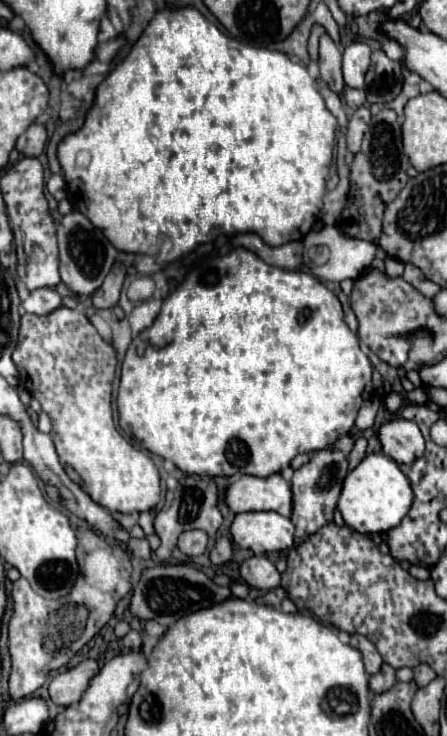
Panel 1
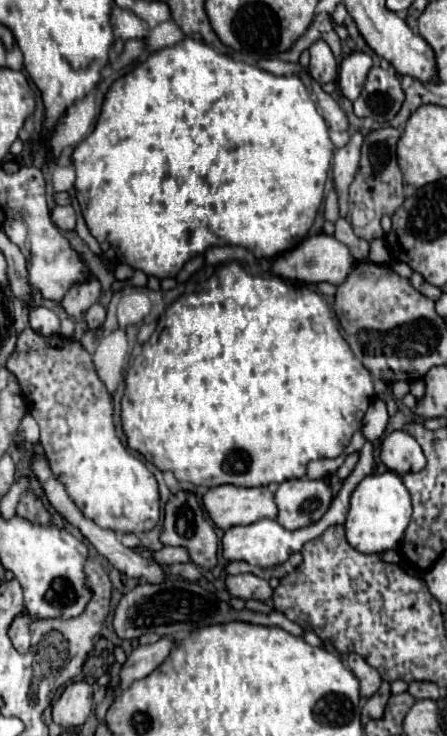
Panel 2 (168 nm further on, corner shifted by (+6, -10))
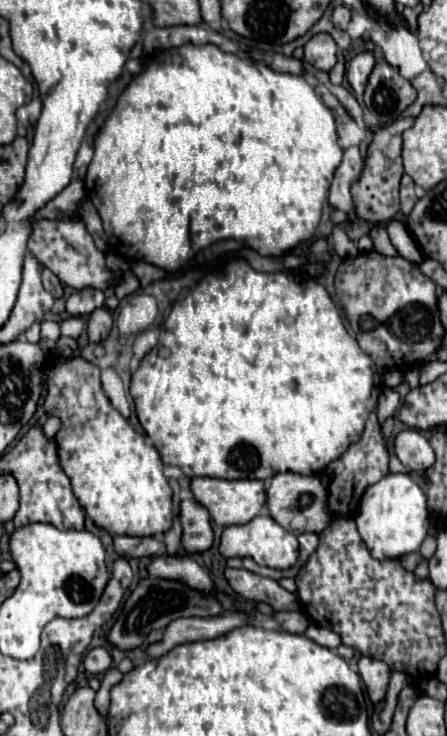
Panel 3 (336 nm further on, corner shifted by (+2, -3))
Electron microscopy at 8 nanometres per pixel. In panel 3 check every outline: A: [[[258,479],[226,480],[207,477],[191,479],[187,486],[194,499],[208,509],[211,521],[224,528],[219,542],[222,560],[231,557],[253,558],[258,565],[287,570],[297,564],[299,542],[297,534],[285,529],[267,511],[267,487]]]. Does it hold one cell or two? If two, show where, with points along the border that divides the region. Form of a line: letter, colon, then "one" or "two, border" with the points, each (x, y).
A: two, border (265, 510), (246, 523), (223, 527)

